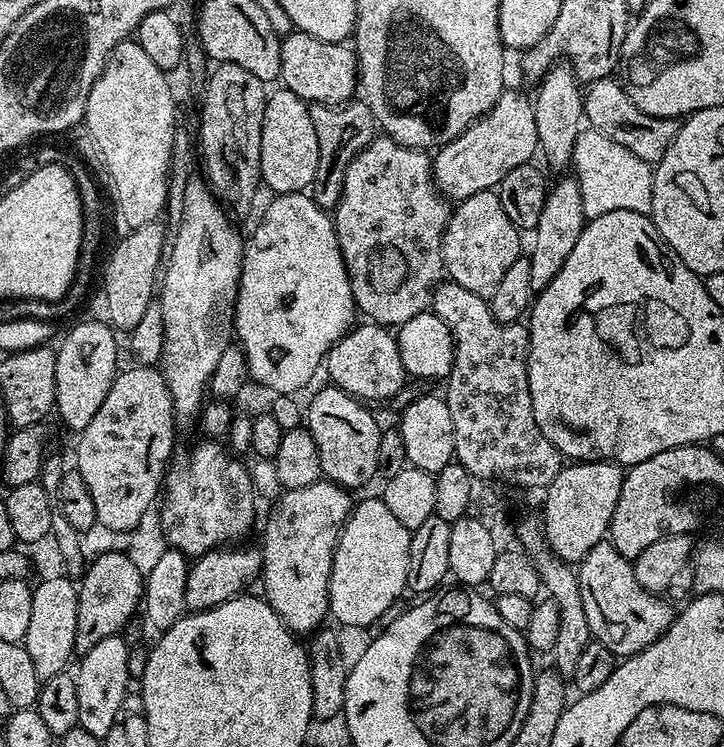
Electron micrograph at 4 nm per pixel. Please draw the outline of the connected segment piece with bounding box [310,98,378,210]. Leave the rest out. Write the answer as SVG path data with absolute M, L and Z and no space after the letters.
M356 98L347 104L313 104L310 118L314 118L314 131L318 133L318 170L310 185L310 195L318 207L335 209L346 182L346 170L350 162L371 142L378 132L376 120L363 99Z

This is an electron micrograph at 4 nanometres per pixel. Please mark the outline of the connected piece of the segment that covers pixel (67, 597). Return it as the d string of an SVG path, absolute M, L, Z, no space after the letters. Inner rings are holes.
M67 575L40 580L32 589L30 602L30 627L22 641L26 654L34 661L34 670L43 682L54 674L65 671L74 660L75 623L78 617L77 585ZM72 583L72 584L71 584Z

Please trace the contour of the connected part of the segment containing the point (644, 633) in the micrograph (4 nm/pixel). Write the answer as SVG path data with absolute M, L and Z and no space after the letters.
M604 539L602 542L598 542L598 546L594 546L594 550L590 550L590 554L586 554L586 558L580 561L578 565L578 575L580 578L580 593L582 594L582 606L586 609L586 622L590 622L590 630L592 631L593 641L602 646L609 648L617 658L623 658L625 656L633 656L638 654L642 650L646 650L646 646L650 646L658 638L662 638L662 634L672 625L674 619L674 608L671 608L670 605L664 601L664 598L661 598L655 592L648 592L644 589L643 586L638 582L636 577L636 570L633 564L633 561L628 560L622 554L618 554L618 550L614 547L611 542L611 539Z

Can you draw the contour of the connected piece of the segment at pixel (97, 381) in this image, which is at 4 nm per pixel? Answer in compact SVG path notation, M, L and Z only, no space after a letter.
M86 320L76 325L58 346L55 360L55 411L63 422L74 432L83 431L90 424L90 419L106 400L106 395L112 389L120 370L118 366L118 344L115 338L115 331L105 321Z

